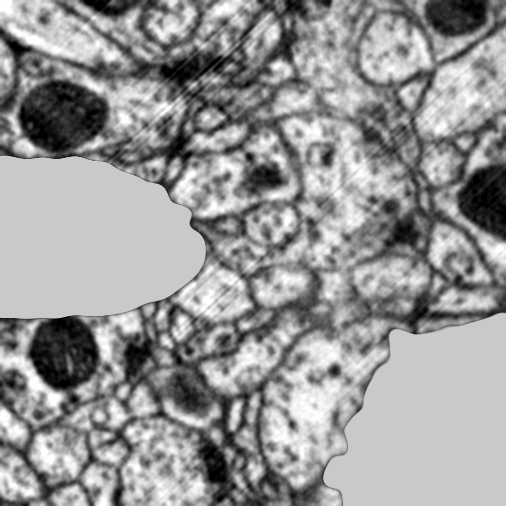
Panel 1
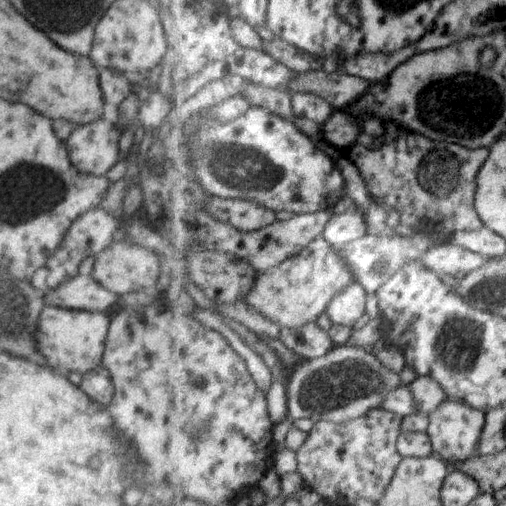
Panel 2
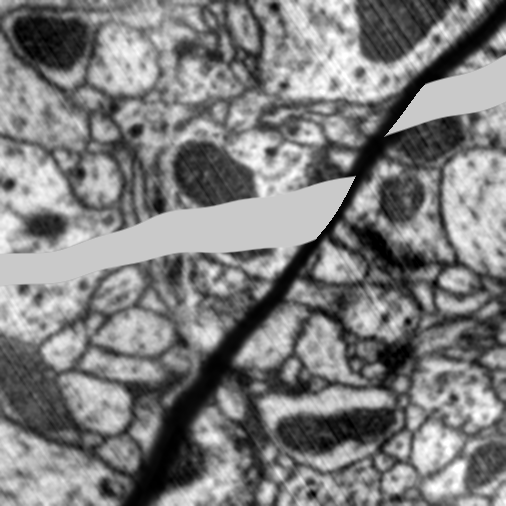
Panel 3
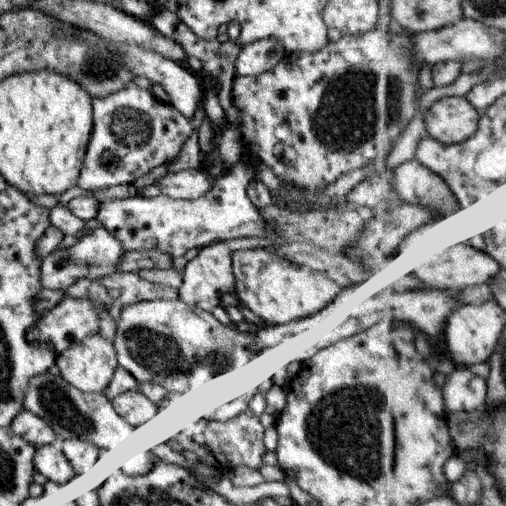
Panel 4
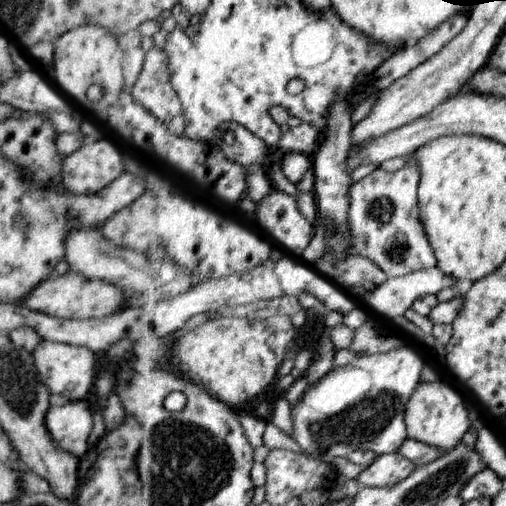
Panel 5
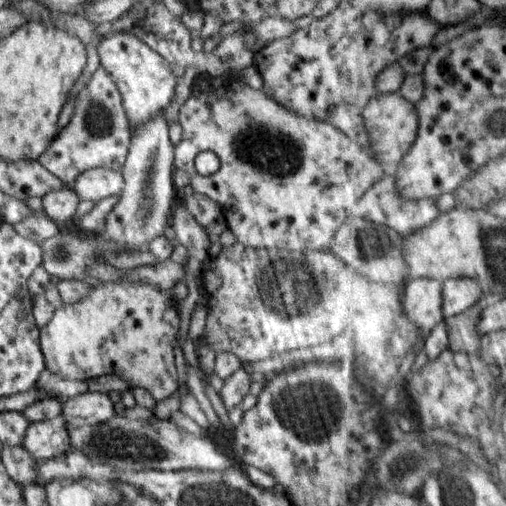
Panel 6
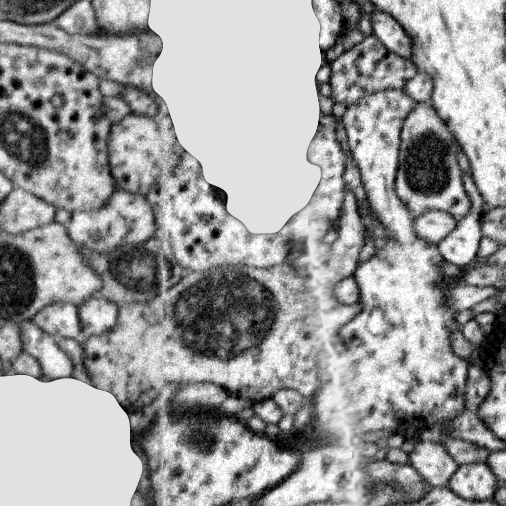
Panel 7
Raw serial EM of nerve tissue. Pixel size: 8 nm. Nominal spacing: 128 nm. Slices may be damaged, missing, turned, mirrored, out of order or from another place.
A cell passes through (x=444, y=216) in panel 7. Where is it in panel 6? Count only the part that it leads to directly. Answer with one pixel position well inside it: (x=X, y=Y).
(x=95, y=184)

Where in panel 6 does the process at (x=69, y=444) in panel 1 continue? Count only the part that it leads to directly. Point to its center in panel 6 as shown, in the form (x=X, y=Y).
(x=124, y=329)

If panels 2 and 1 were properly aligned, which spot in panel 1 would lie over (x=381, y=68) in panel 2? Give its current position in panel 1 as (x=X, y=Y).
(x=136, y=78)

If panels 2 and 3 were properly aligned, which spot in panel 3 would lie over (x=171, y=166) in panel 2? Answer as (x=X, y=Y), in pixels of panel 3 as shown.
(x=165, y=195)

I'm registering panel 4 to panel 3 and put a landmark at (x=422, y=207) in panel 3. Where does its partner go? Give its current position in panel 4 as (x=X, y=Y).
(x=104, y=143)

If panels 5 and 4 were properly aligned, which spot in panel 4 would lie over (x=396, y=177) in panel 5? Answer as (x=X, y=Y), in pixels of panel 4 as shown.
(x=120, y=90)

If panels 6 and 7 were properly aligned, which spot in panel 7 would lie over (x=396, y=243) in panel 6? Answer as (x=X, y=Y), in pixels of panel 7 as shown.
(x=118, y=266)

